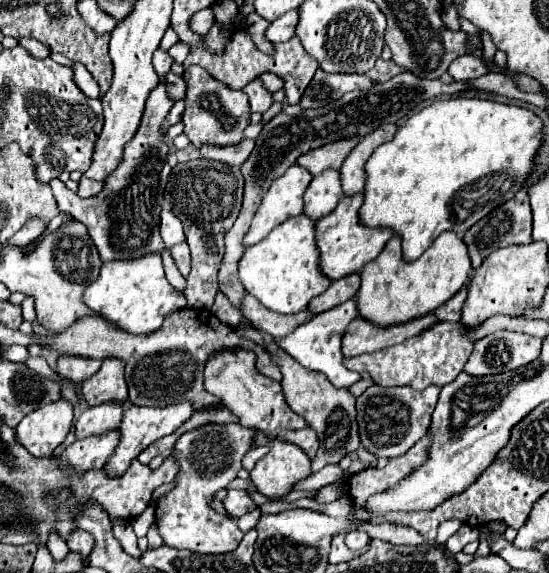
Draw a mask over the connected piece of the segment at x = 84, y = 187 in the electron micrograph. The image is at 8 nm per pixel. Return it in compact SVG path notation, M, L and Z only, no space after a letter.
M83 174L81 180L79 180L77 196L95 196L95 194L101 192L101 188L103 188L103 184L99 184L99 182L95 182L95 180L91 180L91 178L87 178L87 176Z

